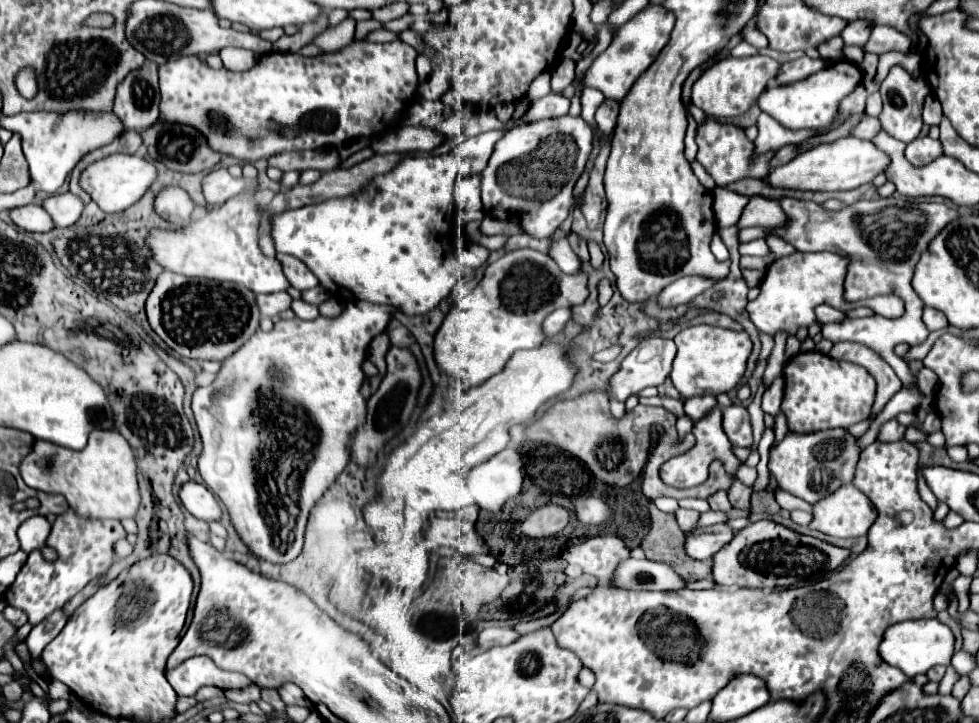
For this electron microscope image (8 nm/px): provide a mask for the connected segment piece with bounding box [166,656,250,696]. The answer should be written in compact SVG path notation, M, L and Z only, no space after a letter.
M194 656L184 660L174 670L168 670L166 678L178 696L194 696L202 686L218 686L228 690L244 688L250 684L244 674L218 668L208 656Z

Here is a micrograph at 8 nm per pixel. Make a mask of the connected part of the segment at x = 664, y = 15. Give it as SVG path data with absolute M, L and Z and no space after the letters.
M646 6L630 22L626 22L616 30L612 44L594 58L594 62L584 74L584 86L598 88L604 92L606 98L622 102L622 98L630 92L636 78L648 70L648 66L666 46L672 28L674 28L674 16L668 10L664 10L662 6Z

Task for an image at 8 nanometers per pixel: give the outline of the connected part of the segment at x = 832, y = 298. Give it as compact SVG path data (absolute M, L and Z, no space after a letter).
M795 251L793 254L774 260L768 266L766 276L760 282L760 296L754 302L748 302L750 320L760 332L766 332L774 336L778 330L784 330L788 334L796 334L800 326L810 326L816 322L814 308L820 304L828 304L836 310L848 312L858 306L866 306L874 310L874 314L880 314L884 318L898 318L900 310L904 310L904 302L896 296L876 296L868 300L858 302L846 302L844 300L844 276L846 276L848 258L842 258L838 254L822 251L814 253L802 253Z

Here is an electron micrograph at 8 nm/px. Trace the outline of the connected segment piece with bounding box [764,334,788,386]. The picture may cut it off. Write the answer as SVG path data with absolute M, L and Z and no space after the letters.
M776 334L774 336L774 348L768 356L768 364L766 364L766 372L764 372L764 384L770 386L770 382L776 376L782 376L784 364L786 364L786 356L784 356L784 346L786 346L786 334Z

